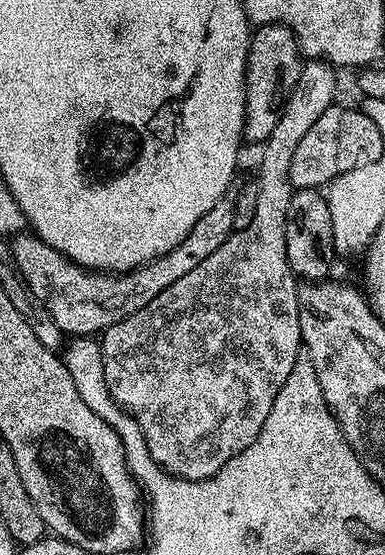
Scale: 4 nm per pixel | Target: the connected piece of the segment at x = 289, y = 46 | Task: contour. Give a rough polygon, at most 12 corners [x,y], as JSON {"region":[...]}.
{"region":[[290,26],[249,35],[244,141],[264,144],[299,80]]}

